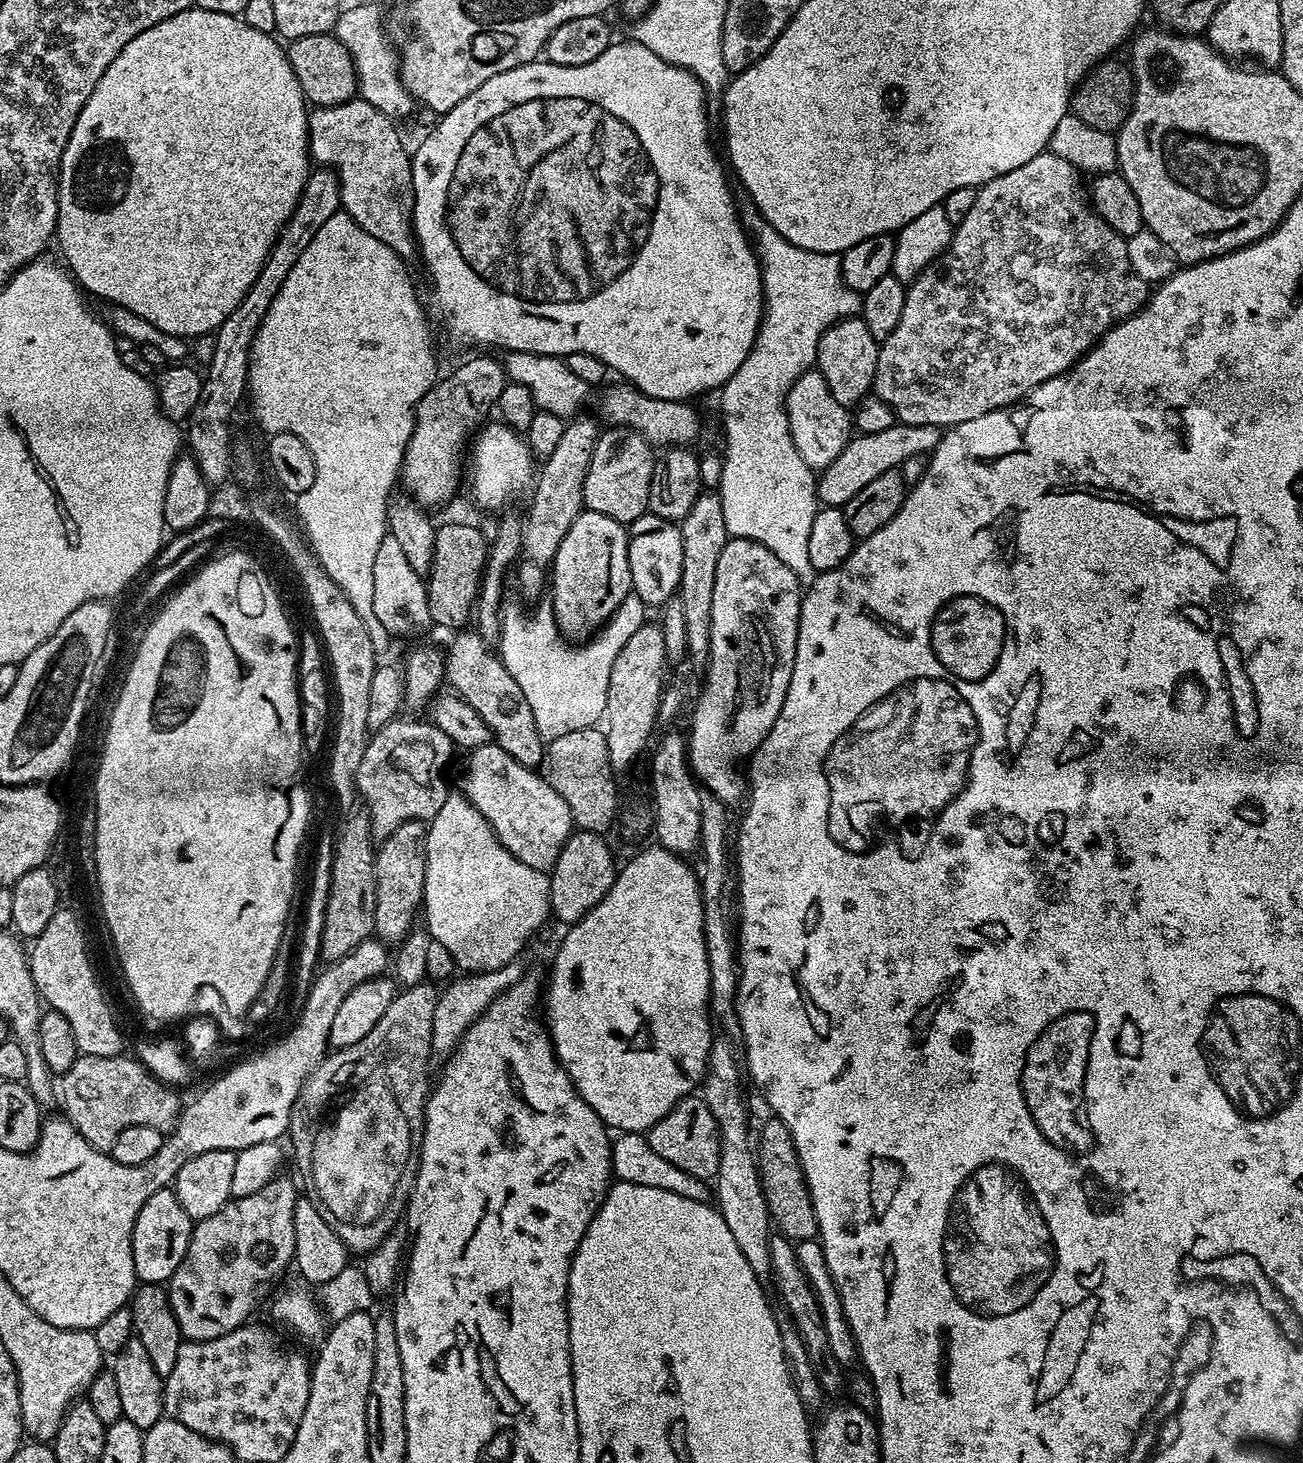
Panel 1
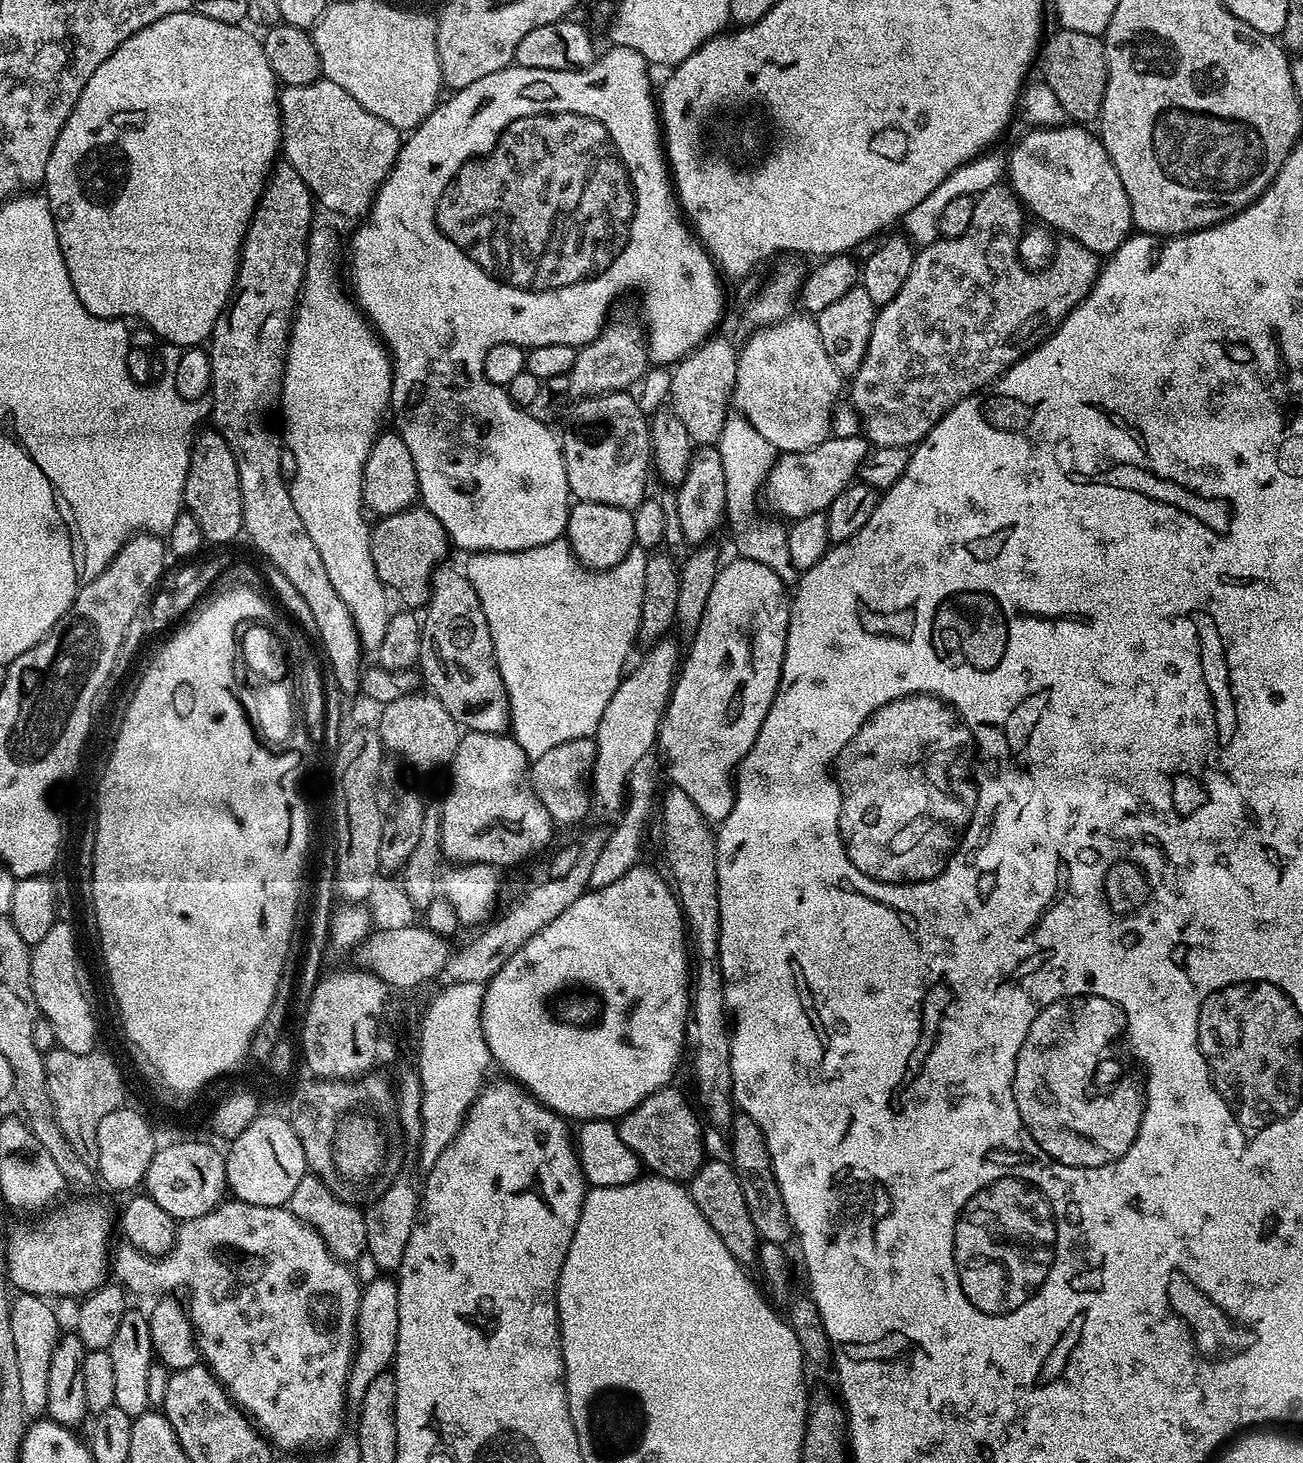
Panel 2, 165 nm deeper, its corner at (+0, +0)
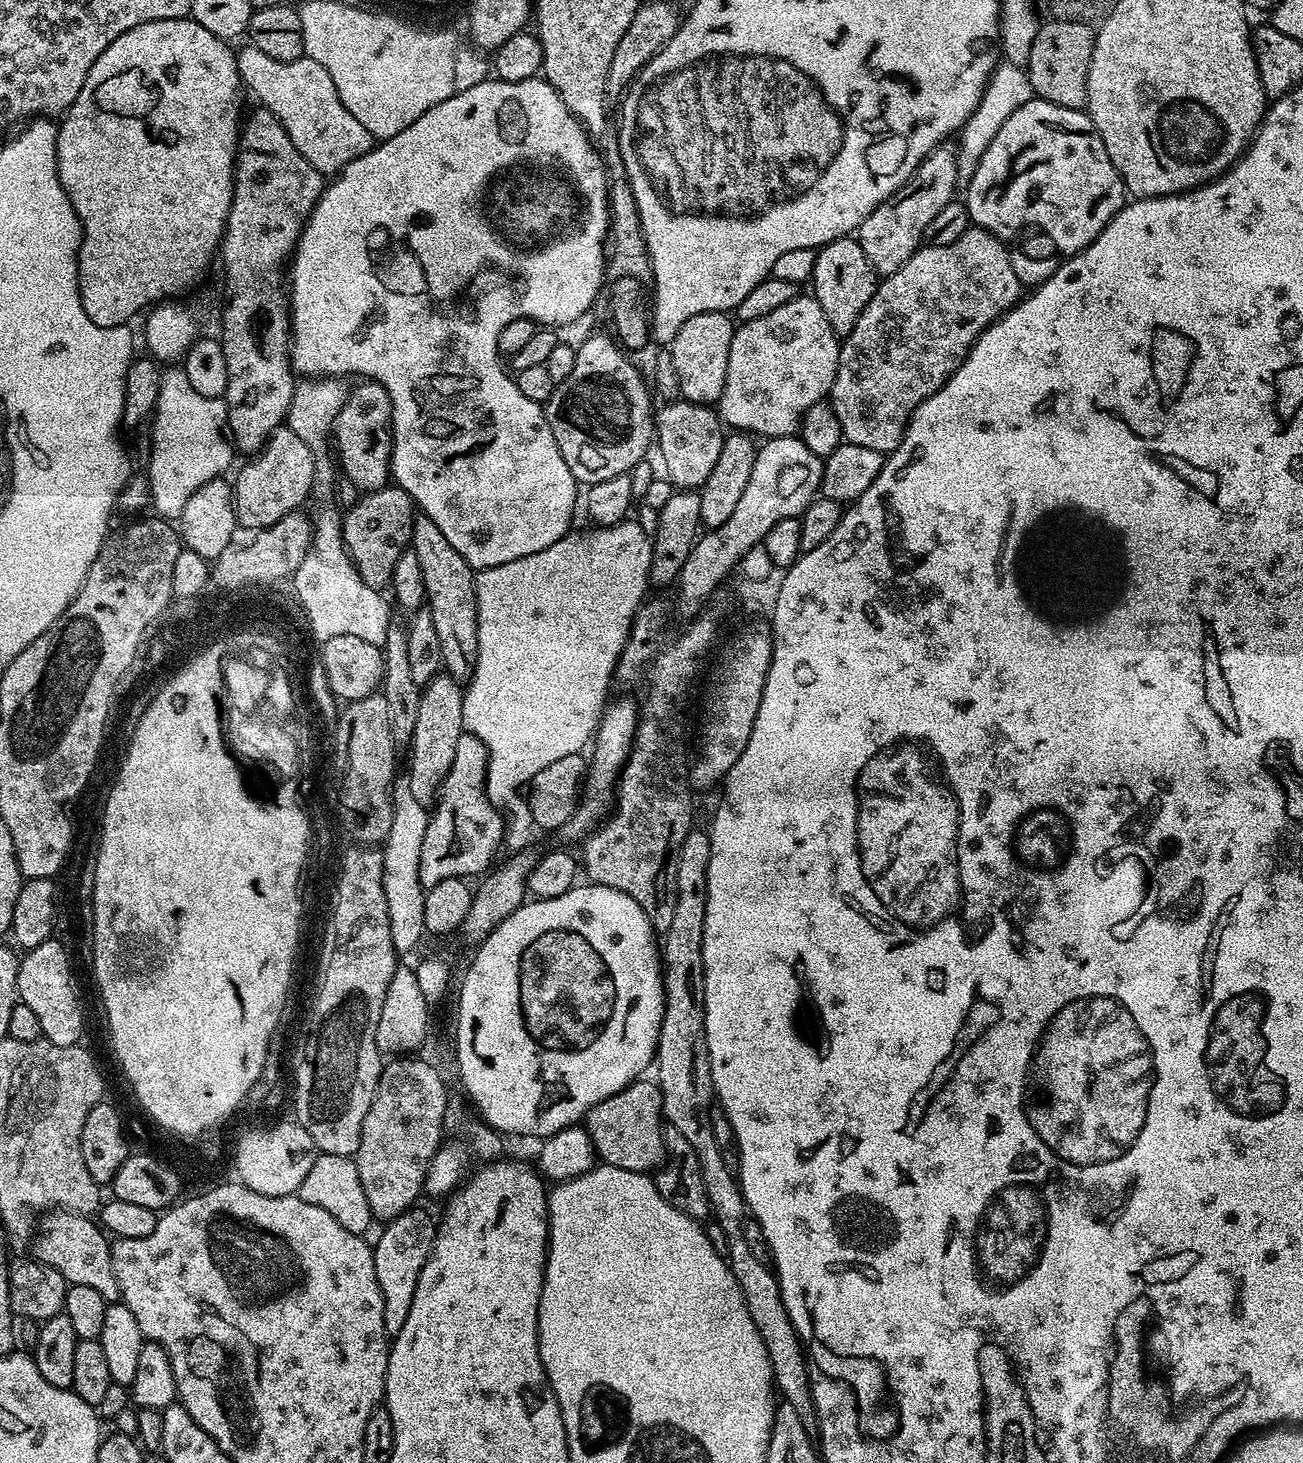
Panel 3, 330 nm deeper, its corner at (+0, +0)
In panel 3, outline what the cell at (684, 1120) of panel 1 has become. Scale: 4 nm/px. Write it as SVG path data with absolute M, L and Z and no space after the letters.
M637 1078L618 1090L618 1094L610 1094L610 1098L594 1105L586 1117L590 1142L603 1163L645 1174L659 1169L666 1159L665 1127L660 1086L648 1078Z

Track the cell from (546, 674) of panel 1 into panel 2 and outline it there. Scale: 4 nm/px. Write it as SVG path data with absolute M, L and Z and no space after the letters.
M561 538L521 552L474 552L467 557L468 565L462 571L474 586L478 598L482 602L482 610L486 614L486 622L490 626L492 645L496 651L496 665L502 674L502 682L508 691L508 715L510 717L511 735L522 746L529 758L546 754L546 750L554 750L554 746L562 746L562 742L570 742L583 736L592 738L596 735L596 727L602 718L602 710L610 702L614 690L620 685L625 675L624 663L632 652L632 643L637 643L640 635L640 619L642 618L642 590L646 586L646 562L649 553L645 549L634 546L626 554L622 562L613 568L585 568L572 553L567 539Z

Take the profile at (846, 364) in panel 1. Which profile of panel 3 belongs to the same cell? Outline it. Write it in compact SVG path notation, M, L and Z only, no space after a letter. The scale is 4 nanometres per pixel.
M843 236L823 245L815 256L816 261L812 264L811 291L826 313L826 322L830 322L835 336L849 336L854 330L854 322L858 322L858 314L862 314L862 310L866 310L866 302L874 298L878 283L876 271L870 266L866 254L862 254L859 239L852 236Z

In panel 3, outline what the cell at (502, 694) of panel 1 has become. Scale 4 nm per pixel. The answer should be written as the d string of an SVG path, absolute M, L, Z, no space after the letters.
M417 515L412 522L411 551L418 554L418 566L422 566L426 607L438 633L438 643L442 646L442 668L457 682L471 677L476 667L476 581L474 569L446 542L446 534L434 526L430 517Z

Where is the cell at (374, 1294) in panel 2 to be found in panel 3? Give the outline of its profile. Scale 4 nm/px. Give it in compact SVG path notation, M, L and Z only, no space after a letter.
M413 1206L387 1221L383 1227L384 1233L373 1247L372 1257L374 1274L378 1274L378 1290L382 1290L384 1299L382 1322L389 1337L393 1337L398 1334L398 1330L402 1330L406 1317L410 1315L410 1302L414 1302L414 1286L418 1286L418 1274L422 1274L422 1266L426 1266L426 1258L430 1258L432 1253L438 1224L420 1206Z

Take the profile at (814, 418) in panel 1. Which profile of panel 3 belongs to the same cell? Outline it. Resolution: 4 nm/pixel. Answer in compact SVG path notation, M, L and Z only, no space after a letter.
M797 294L786 306L778 306L778 310L773 310L771 314L762 314L762 318L743 321L735 329L732 341L730 342L729 361L726 367L725 388L718 401L718 415L721 421L729 429L739 430L745 434L751 434L756 438L771 438L773 436L795 436L800 431L800 419L814 406L814 402L825 399L831 393L834 374L838 370L838 358L840 357L841 341L832 332L830 322L826 322L826 313L822 306L816 301L815 295Z

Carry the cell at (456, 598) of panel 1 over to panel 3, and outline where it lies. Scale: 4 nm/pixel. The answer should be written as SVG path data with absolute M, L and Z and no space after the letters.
M385 486L377 492L359 497L361 500L342 516L344 549L358 570L362 582L377 590L389 587L398 558L409 547L412 538L414 505L398 486Z

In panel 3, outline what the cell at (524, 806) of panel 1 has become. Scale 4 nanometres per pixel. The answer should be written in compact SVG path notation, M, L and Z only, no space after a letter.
M460 736L454 750L454 766L450 766L450 774L442 782L422 840L421 882L425 889L443 880L479 877L493 867L492 859L504 843L506 820L500 809L488 801L487 771L486 746L473 736Z

